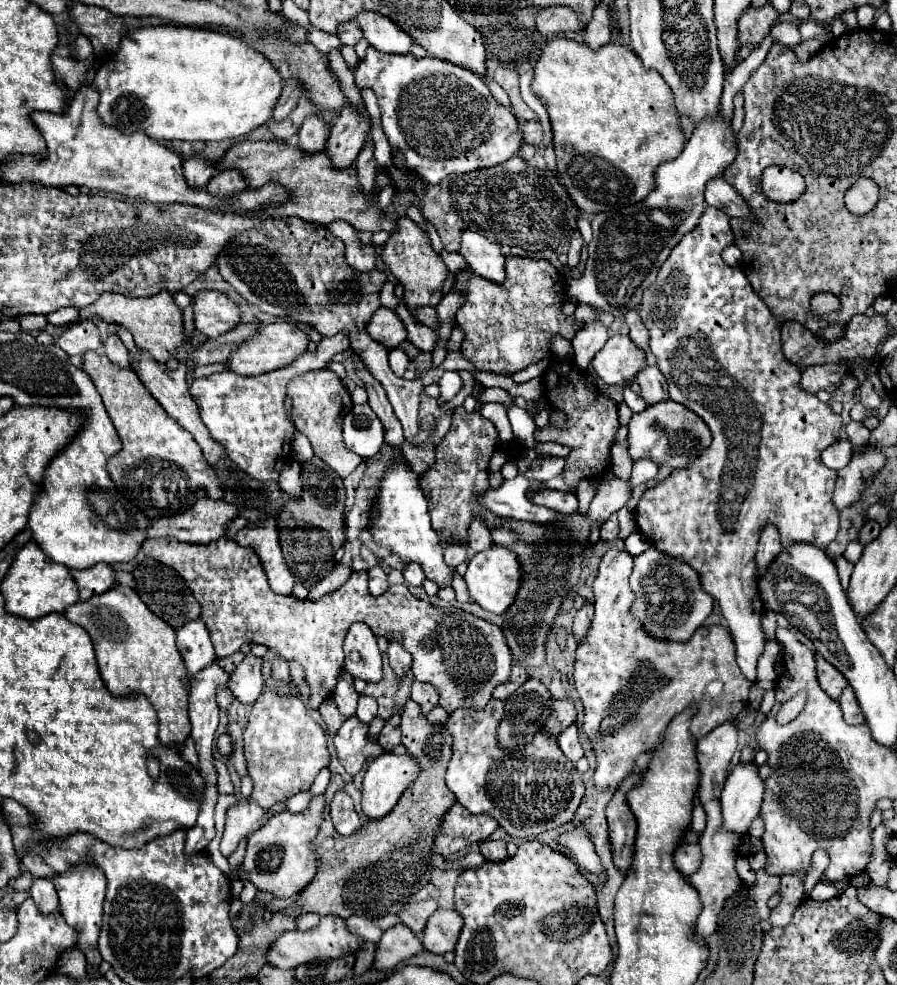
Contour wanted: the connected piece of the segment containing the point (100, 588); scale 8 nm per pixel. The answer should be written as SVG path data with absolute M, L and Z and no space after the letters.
M96 563L94 567L88 567L88 569L70 569L70 575L78 585L82 601L90 599L92 595L104 593L108 587L116 583L112 565L108 563Z

